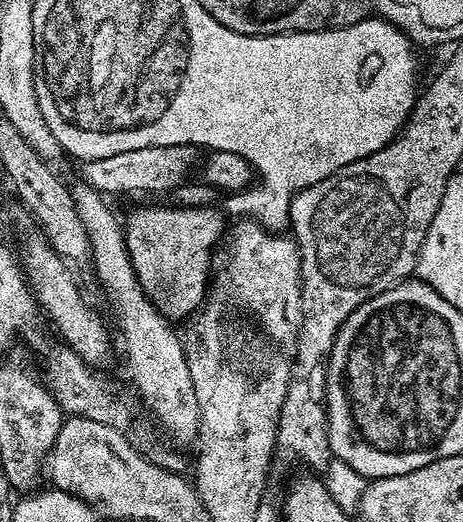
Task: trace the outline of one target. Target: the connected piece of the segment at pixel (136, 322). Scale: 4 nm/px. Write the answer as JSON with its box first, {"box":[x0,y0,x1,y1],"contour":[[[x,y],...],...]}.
{"box":[72,183,200,447],"contour":[[[85,183],[74,185],[72,192],[75,210],[90,240],[89,260],[114,308],[114,317],[118,320],[118,329],[126,344],[126,361],[130,364],[130,377],[135,385],[133,388],[169,440],[171,437],[179,441],[178,445],[182,447],[193,446],[197,442],[200,427],[200,403],[196,403],[196,387],[192,387],[184,341],[174,334],[170,326],[173,324],[142,288],[126,250],[123,226],[120,221],[118,225],[113,211],[106,206],[107,198]]]}

